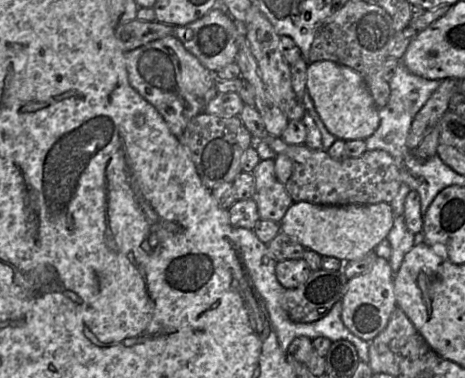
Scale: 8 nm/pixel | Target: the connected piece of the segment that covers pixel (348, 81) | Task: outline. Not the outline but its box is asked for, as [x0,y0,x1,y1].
[306,60,380,139]

